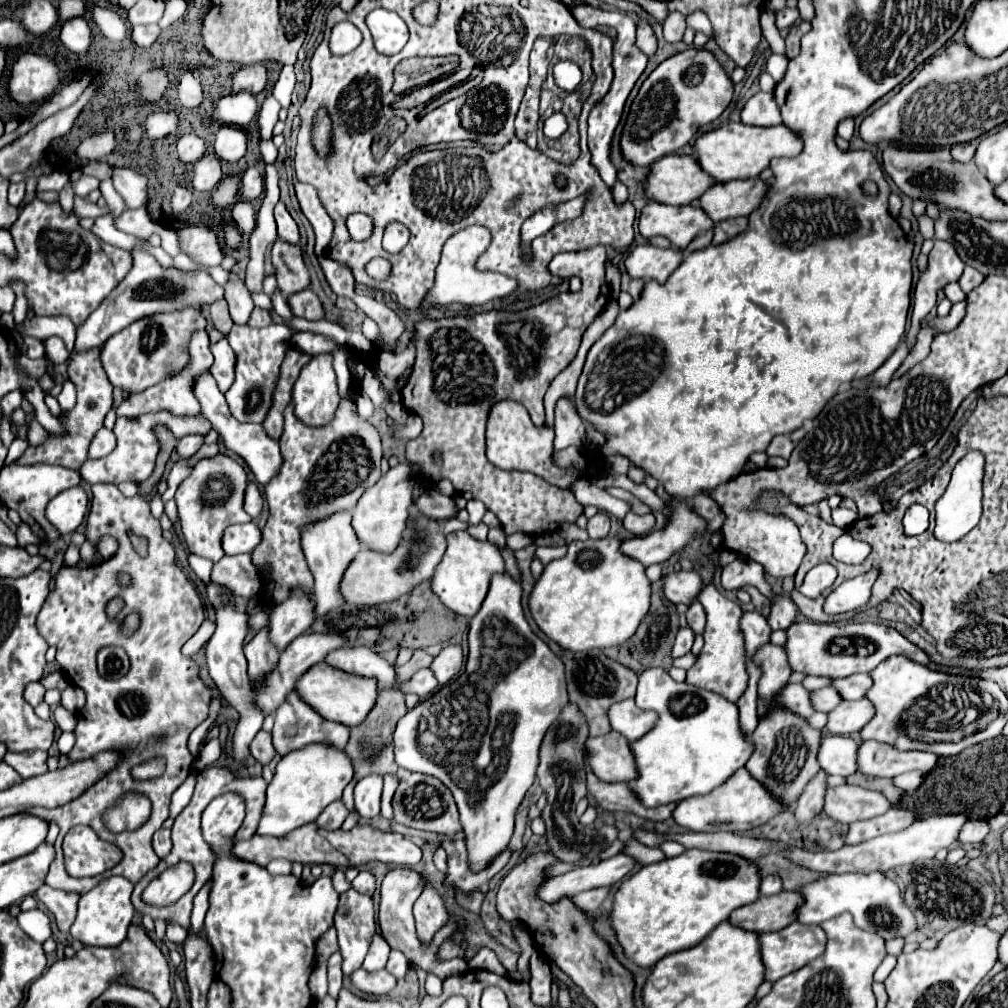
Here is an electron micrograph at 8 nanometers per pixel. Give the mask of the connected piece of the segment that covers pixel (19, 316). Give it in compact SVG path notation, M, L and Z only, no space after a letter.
M11 284L11 288L13 288L15 294L17 294L17 302L15 302L15 310L13 310L15 324L21 326L23 320L25 320L25 314L27 314L27 300L25 300L25 294L23 294L21 284Z

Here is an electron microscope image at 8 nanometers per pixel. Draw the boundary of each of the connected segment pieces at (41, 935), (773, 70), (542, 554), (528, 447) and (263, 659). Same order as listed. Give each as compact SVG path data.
M29 910L29 912L21 912L17 916L21 930L33 938L35 942L45 942L47 938L51 938L51 920L43 910Z
M771 52L769 54L769 58L767 58L767 64L765 64L765 70L773 76L773 80L775 82L779 82L781 80L781 76L785 74L785 70L787 70L787 56L783 56L783 54L775 54L775 52Z
M563 546L563 548L537 548L535 556L537 556L543 564L547 564L547 562L553 560L553 558L565 556L565 546Z
M503 400L491 408L489 422L487 422L487 458L493 464L497 464L499 468L513 468L513 470L525 470L525 472L537 474L557 488L571 488L577 478L597 476L599 462L601 462L599 452L595 452L595 450L585 452L587 468L583 474L579 474L577 468L559 468L553 462L553 452L555 452L553 450L553 428L545 428L545 426L537 428L529 420L529 414L525 412L525 408L521 404Z
M265 624L251 642L245 644L245 656L249 662L249 676L265 676L273 664L279 660L279 648L269 640L269 624Z

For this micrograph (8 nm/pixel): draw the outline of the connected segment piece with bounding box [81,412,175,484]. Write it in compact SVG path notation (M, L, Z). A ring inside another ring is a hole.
M157 412L157 414L145 414L139 418L117 418L113 434L117 436L117 446L115 450L99 460L87 460L81 466L81 476L89 484L111 483L121 484L121 482L135 482L139 484L153 472L155 460L159 454L159 442L155 436L155 420L175 420L175 416L169 416L169 412ZM147 456L149 456L149 469L147 466Z

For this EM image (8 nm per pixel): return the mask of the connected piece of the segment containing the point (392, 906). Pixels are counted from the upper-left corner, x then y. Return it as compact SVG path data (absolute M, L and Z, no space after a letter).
M395 868L395 870L391 870L391 872L385 876L385 880L383 880L383 884L381 884L381 902L379 902L381 934L389 940L389 946L401 950L411 964L417 964L421 970L437 975L437 966L439 966L439 959L437 958L438 948L445 939L457 930L457 920L451 916L448 923L435 934L429 945L421 942L419 936L417 936L417 930L415 930L413 912L411 912L415 900L419 898L419 894L421 894L421 890L423 890L421 886L423 886L421 876L419 876L415 870L411 870L411 868Z

